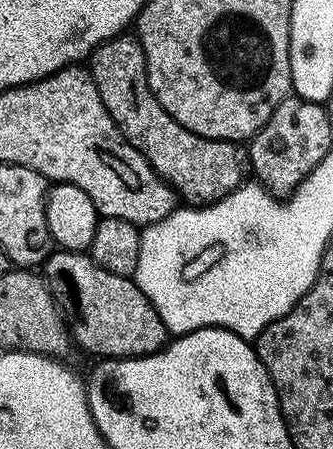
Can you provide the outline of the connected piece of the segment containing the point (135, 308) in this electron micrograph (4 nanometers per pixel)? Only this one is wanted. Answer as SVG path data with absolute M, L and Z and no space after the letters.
M53 250L42 264L42 275L49 291L56 298L56 305L70 328L70 338L77 348L81 347L82 350L104 359L135 359L137 355L153 355L155 351L162 351L169 342L170 333L162 317L154 309L146 293L142 293L135 278L118 277L118 273L102 269L102 265L92 260L91 254Z

